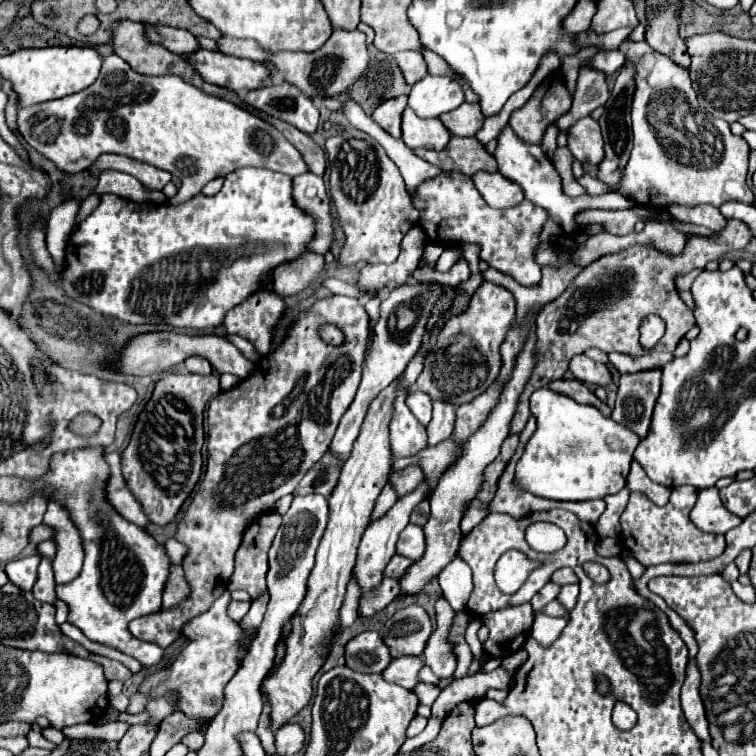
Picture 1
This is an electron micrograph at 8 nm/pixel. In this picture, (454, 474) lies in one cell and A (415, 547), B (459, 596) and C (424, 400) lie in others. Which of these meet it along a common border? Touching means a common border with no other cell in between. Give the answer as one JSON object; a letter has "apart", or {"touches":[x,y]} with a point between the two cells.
{"A":{"touches":[424,544]},"B":{"touches":[447,564]},"C":"apart"}

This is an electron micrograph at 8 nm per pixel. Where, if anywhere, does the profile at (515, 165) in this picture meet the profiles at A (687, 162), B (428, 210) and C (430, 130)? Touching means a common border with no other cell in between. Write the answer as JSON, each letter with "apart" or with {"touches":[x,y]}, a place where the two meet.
{"A":{"touches":[625,196]},"B":{"touches":[538,206]},"C":"apart"}

